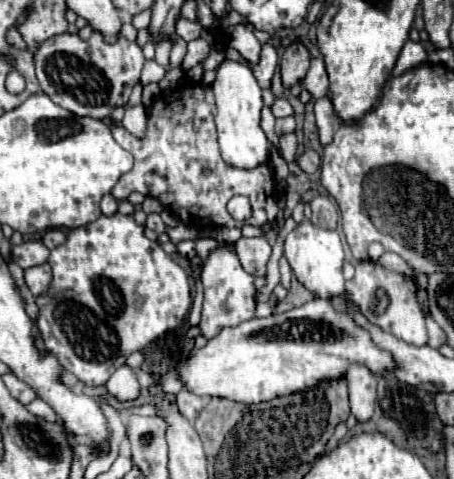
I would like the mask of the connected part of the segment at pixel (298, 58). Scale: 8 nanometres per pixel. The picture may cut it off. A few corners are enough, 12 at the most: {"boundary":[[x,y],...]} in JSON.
{"boundary":[[294,41],[286,47],[280,71],[286,87],[302,81],[310,53]]}

